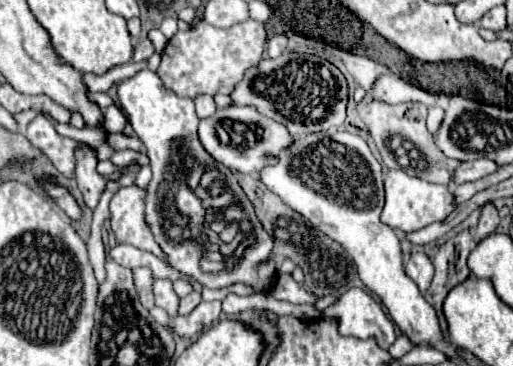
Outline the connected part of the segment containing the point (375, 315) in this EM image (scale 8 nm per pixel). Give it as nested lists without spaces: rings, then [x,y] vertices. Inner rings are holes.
[[[360,288],[346,290],[332,306],[320,312],[322,318],[334,320],[342,336],[374,338],[380,348],[388,350],[396,340],[394,324],[384,314],[382,304]]]

